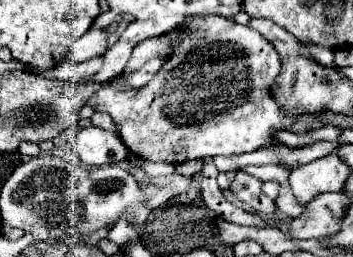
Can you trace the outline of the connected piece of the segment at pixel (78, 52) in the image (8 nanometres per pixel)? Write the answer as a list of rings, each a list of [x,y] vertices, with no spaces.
[[[87,30],[71,48],[67,62],[85,62],[107,50],[107,36],[103,30]]]

